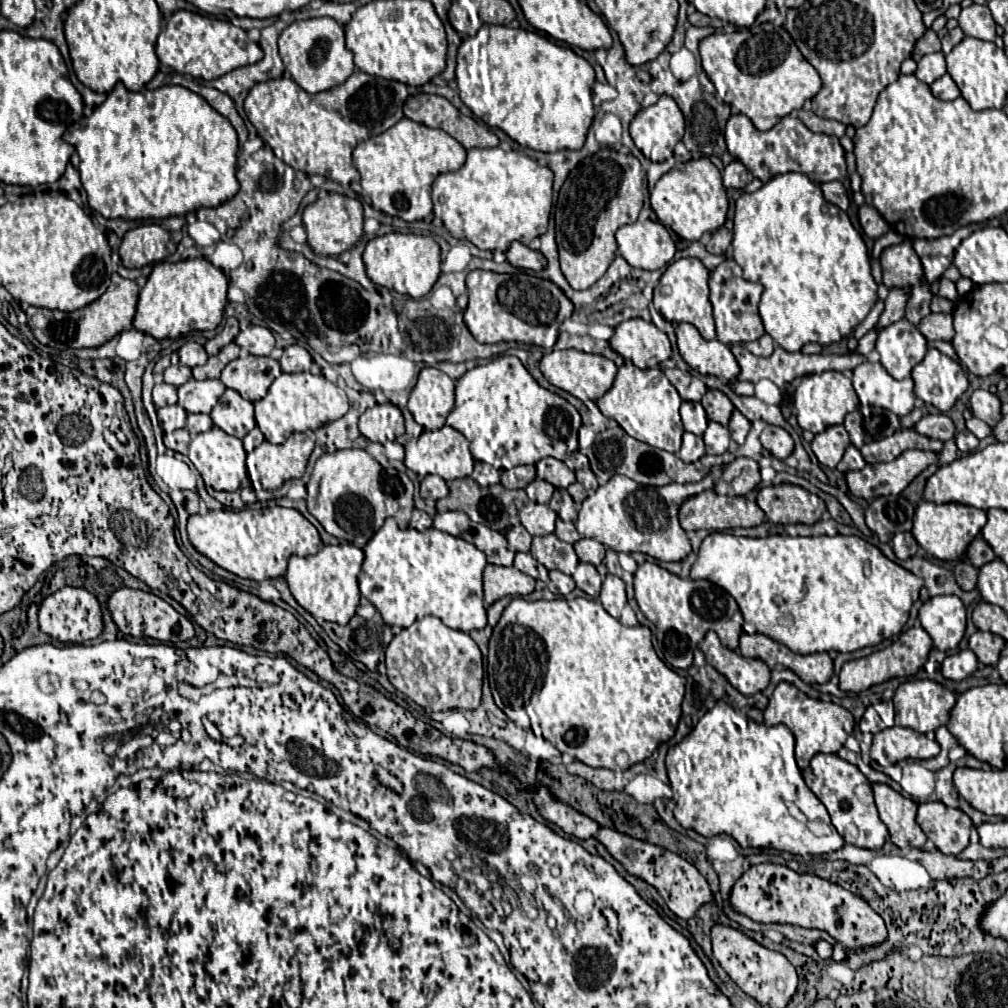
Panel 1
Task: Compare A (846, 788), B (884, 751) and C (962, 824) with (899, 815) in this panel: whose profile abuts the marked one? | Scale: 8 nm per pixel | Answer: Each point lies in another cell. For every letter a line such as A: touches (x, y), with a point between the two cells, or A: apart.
A: touches (878, 812)
B: apart
C: touches (919, 824)

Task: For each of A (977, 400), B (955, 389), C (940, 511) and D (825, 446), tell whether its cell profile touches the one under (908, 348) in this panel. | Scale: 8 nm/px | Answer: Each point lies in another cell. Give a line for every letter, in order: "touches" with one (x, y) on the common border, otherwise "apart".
A: apart
B: touches (918, 363)
C: apart
D: apart

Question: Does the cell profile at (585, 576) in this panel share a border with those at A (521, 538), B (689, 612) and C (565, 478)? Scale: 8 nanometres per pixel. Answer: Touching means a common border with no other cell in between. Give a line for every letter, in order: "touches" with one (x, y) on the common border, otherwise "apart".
A: apart
B: apart
C: apart

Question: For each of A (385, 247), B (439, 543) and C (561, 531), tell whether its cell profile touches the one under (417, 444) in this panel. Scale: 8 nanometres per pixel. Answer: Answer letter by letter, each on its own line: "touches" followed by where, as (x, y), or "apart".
A: apart
B: apart
C: apart

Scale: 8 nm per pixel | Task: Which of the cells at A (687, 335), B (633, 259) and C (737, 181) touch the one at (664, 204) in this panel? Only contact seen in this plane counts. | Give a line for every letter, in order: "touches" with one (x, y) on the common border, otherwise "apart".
A: apart
B: touches (663, 225)
C: touches (722, 180)

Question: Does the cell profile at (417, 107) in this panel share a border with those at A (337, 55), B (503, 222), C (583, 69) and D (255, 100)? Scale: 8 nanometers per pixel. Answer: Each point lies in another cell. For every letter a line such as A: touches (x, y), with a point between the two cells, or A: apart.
A: apart
B: touches (482, 147)
C: touches (483, 123)
D: touches (402, 106)

